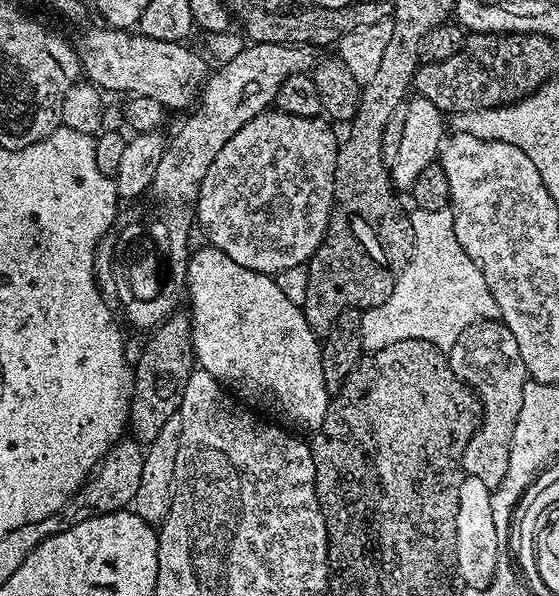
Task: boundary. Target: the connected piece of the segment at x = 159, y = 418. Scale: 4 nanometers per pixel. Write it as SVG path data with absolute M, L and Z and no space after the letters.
M186 313L169 315L162 324L154 328L146 343L146 352L132 367L132 390L128 412L128 431L137 443L149 445L156 441L160 429L168 417L178 414L178 406L184 397L184 385L196 369L194 346L190 336L190 316Z

